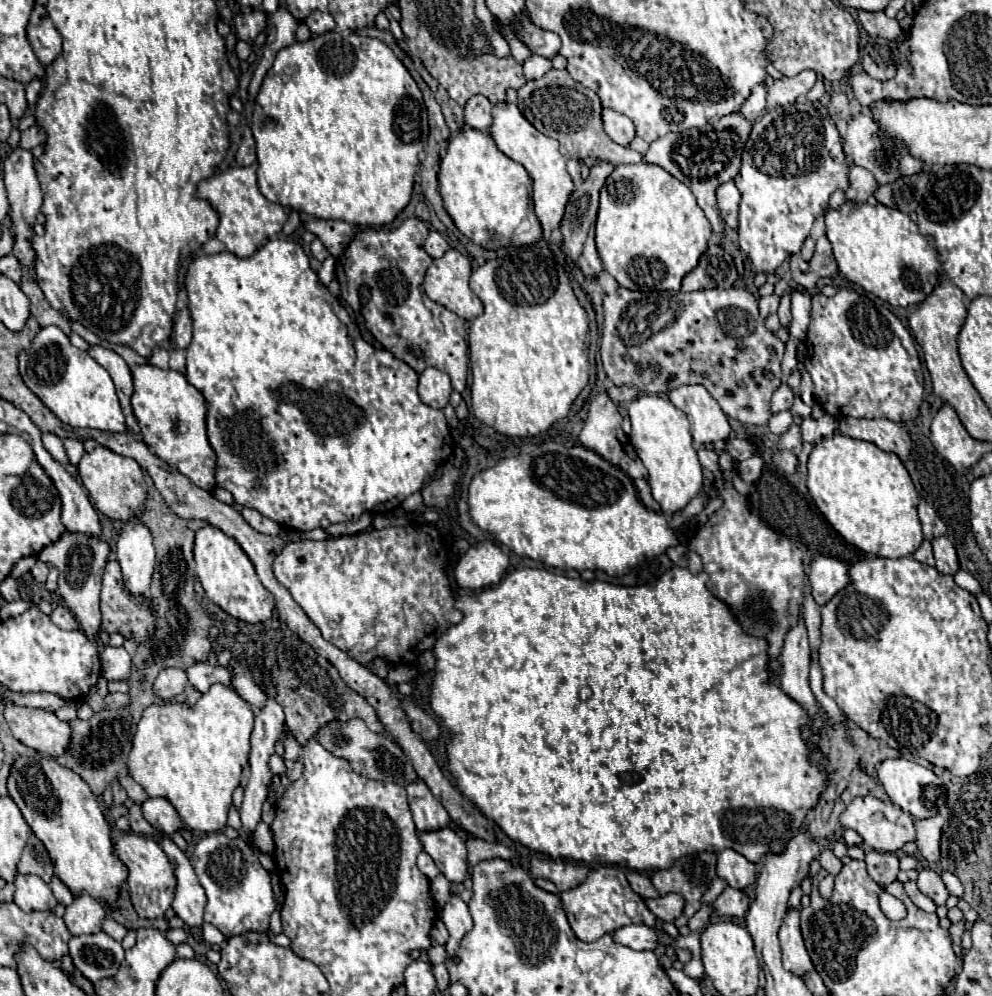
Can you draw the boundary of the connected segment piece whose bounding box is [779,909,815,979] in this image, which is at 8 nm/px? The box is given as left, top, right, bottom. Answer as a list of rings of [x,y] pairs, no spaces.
[[[797,909],[787,911],[787,917],[779,929],[779,941],[781,941],[781,951],[783,951],[783,967],[789,973],[803,979],[805,973],[815,969],[811,963],[811,957],[803,945]]]

